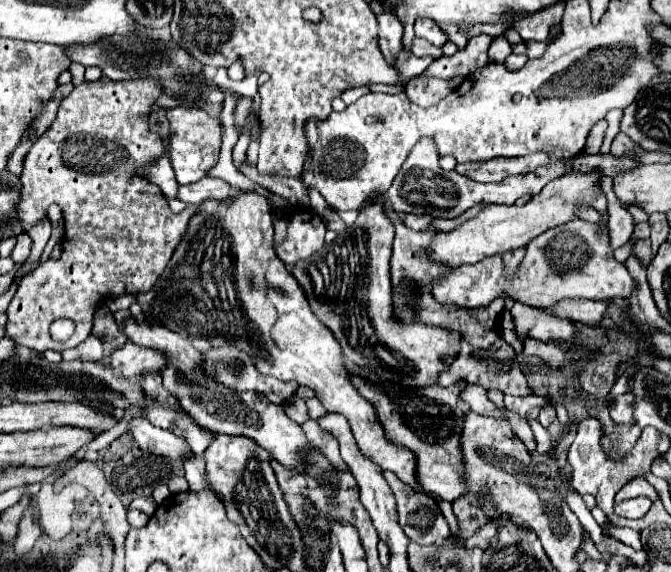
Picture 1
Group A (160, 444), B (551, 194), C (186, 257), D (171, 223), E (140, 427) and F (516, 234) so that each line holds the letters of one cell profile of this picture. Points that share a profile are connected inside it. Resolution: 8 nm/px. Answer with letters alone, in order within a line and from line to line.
A E
B F
C
D

